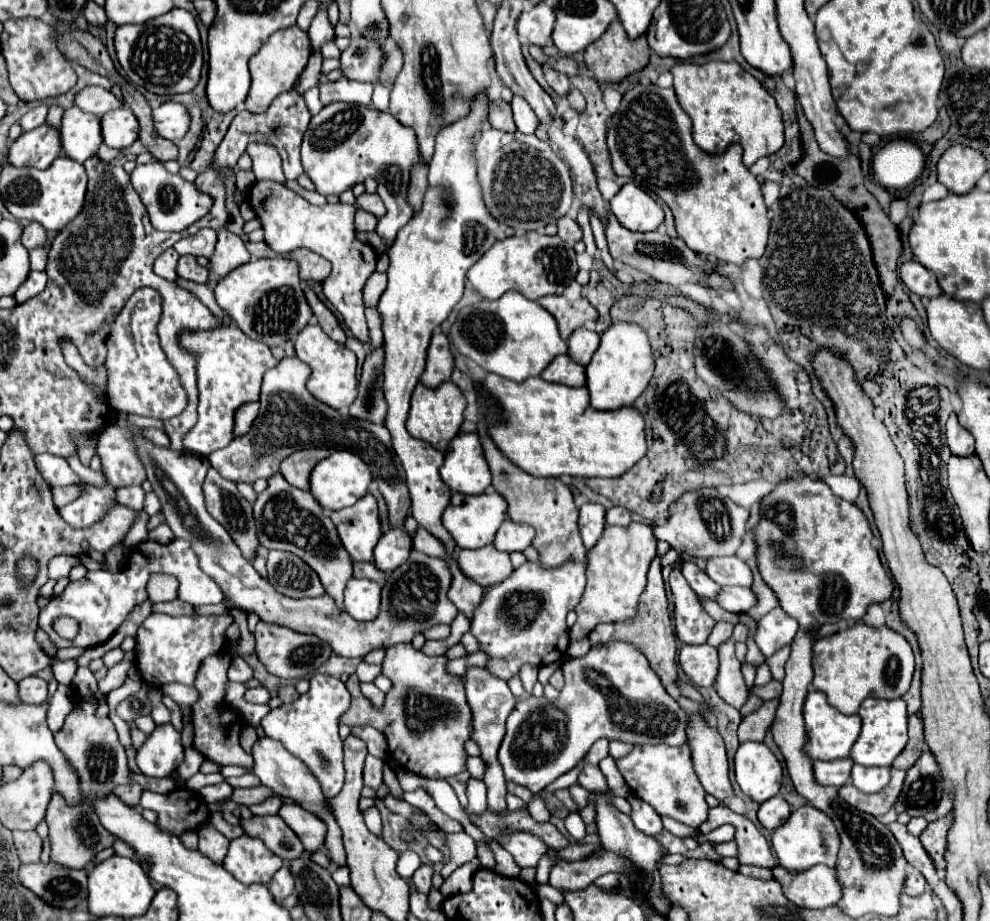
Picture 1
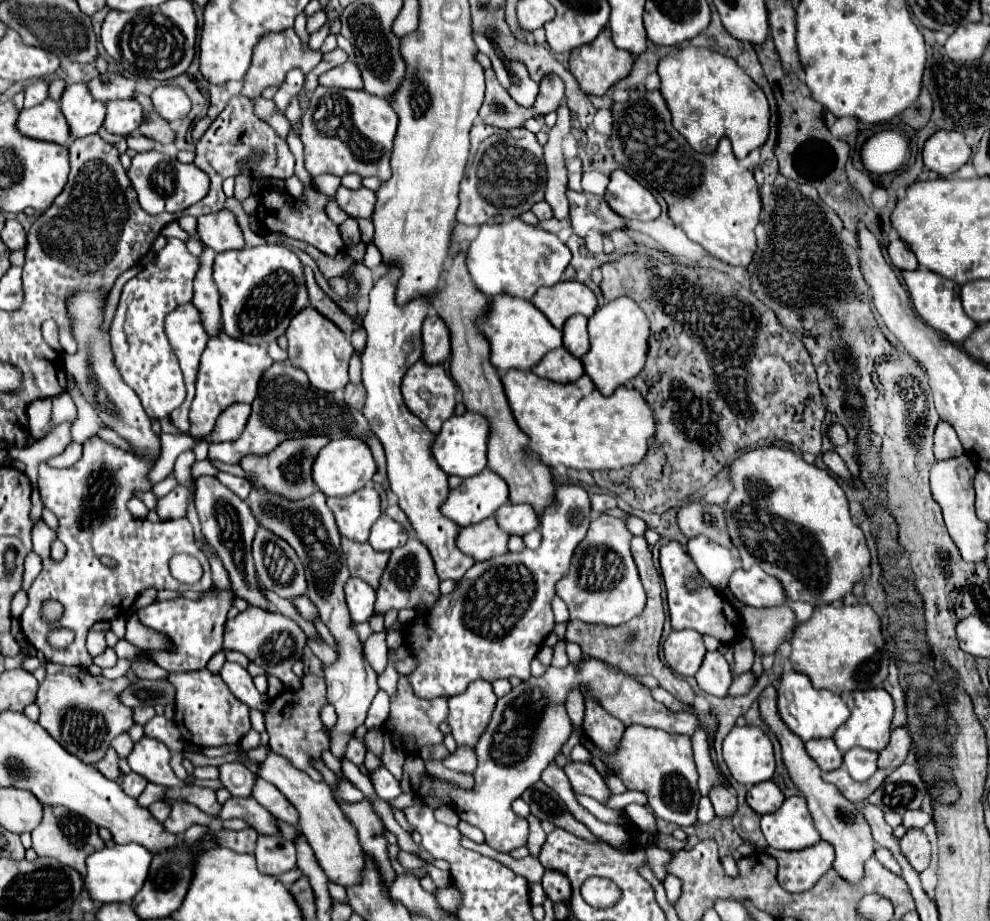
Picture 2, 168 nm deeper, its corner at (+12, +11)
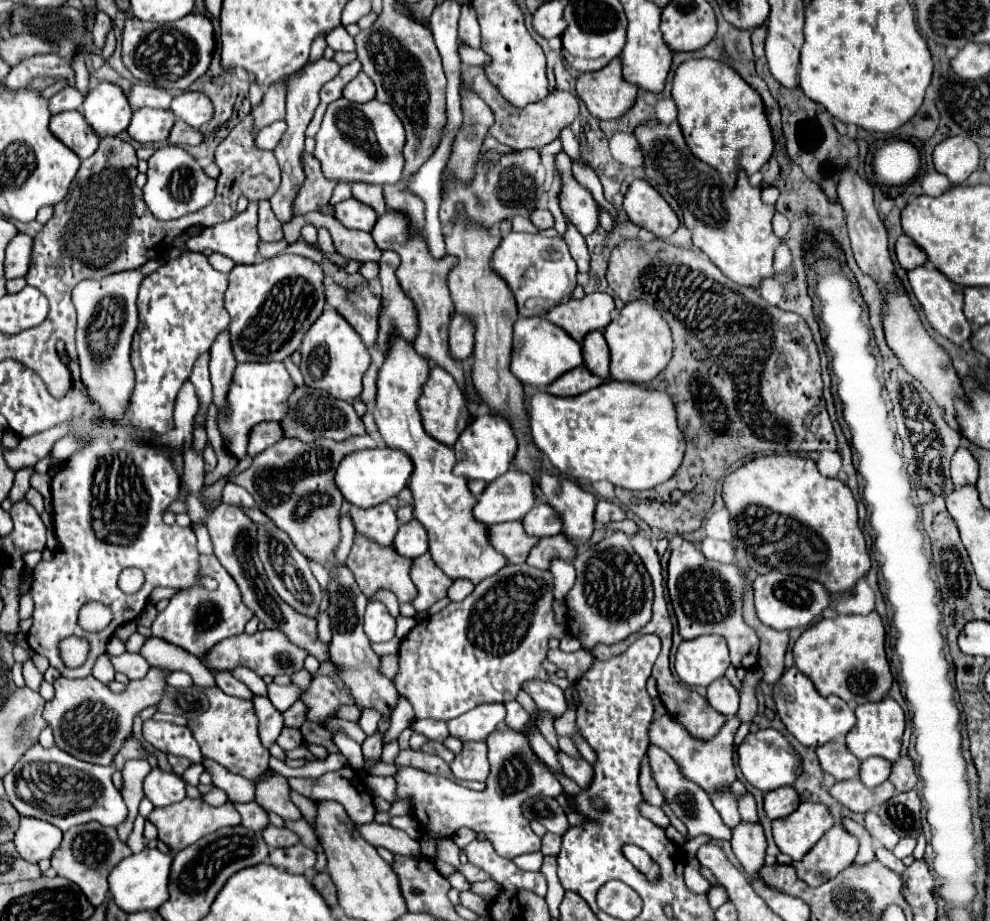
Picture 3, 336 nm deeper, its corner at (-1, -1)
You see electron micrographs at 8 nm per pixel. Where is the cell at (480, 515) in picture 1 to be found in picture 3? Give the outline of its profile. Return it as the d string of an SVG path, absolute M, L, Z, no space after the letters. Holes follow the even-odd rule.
M510 468L500 480L492 480L492 484L486 486L474 508L474 516L486 526L522 520L536 504L534 490L536 482L530 474Z

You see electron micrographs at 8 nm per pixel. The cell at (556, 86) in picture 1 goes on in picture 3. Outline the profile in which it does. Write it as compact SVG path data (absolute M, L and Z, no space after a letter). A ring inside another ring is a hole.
M468 66L462 72L462 86L466 90L470 90L470 86L472 86L472 90L494 112L494 124L490 126L488 134L494 136L498 142L514 148L514 150L526 150L526 148L540 150L542 146L554 142L560 136L560 130L564 126L570 126L572 120L578 116L578 100L570 92L552 92L544 100L540 100L536 104L528 104L528 108L516 108L514 104L504 100L504 96L488 82L484 70L478 66Z

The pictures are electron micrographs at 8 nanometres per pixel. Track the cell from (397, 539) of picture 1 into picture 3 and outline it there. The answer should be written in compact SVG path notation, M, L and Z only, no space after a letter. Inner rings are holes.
M414 518L408 524L400 524L394 548L406 558L418 558L428 552L428 534L424 532L424 526Z

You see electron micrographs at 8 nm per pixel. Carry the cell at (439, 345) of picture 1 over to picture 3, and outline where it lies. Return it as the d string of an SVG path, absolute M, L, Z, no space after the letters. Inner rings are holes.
M454 316L450 324L450 350L454 358L468 360L472 356L474 330L476 328L472 328L472 320L468 320L468 316Z

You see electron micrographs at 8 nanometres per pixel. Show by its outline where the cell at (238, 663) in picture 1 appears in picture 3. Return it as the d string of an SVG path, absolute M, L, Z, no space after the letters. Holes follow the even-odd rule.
M254 696L252 698L254 708L256 708L256 716L258 716L258 732L260 732L260 742L264 742L264 748L270 748L276 738L280 736L282 728L284 728L284 718L282 714L272 706L272 702L268 698L262 696Z

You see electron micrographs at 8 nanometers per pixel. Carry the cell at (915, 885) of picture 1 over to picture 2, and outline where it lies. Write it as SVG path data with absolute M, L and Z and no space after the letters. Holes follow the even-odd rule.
M877 848L877 850L875 850L875 858L877 858L887 870L891 870L893 874L901 874L901 868L899 868L897 860L893 858L893 854L891 854L887 848Z

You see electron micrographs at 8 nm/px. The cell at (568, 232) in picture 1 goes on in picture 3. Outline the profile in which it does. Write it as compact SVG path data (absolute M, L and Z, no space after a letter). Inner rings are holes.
M536 210L536 212L532 212L530 222L532 222L538 230L542 230L542 228L552 228L552 226L554 226L554 218L552 218L550 210Z

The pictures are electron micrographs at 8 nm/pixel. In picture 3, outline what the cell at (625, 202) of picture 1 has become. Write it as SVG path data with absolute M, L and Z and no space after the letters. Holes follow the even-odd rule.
M634 180L630 184L624 196L624 212L636 226L650 230L662 240L674 234L680 226L676 212L646 180Z

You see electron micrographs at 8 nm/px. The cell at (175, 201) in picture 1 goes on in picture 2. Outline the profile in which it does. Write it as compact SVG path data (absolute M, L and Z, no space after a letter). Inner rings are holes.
M157 150L135 154L131 160L131 168L127 176L137 192L139 204L147 214L161 212L183 212L185 208L199 202L209 190L209 176L201 172L195 164L181 164L179 160L171 160Z

